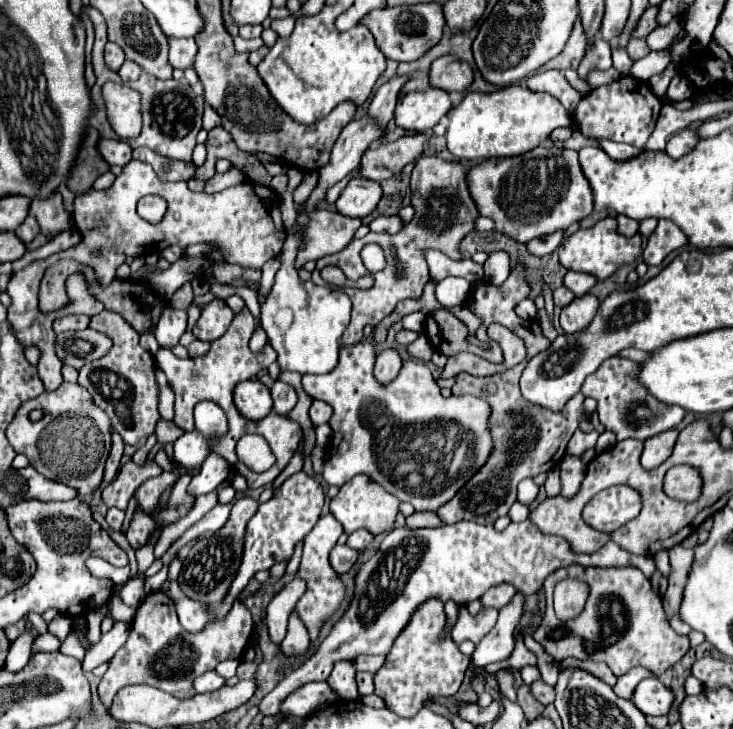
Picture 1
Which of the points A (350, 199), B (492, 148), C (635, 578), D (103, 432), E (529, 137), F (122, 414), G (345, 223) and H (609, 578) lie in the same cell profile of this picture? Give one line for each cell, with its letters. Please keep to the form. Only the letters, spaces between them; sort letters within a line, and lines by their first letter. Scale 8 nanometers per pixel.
A
B E
C H
D
F
G

